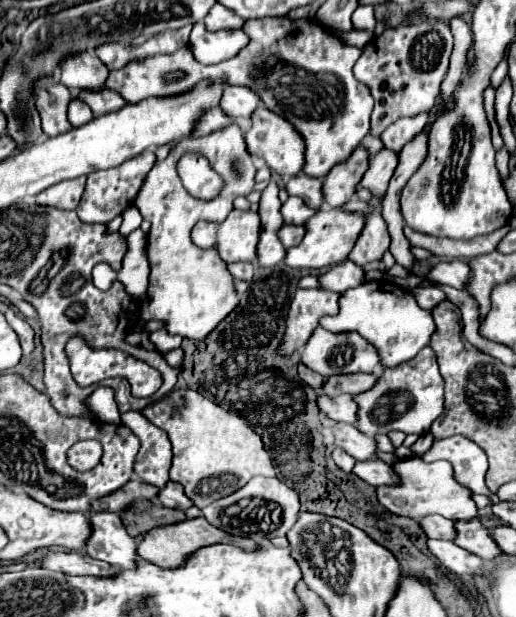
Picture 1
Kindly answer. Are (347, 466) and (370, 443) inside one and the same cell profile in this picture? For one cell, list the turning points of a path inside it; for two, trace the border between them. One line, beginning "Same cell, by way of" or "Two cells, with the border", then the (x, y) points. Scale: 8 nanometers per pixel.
Two cells, with the border (334, 447), (340, 447), (343, 451), (348, 452), (348, 454), (352, 455), (358, 462)

